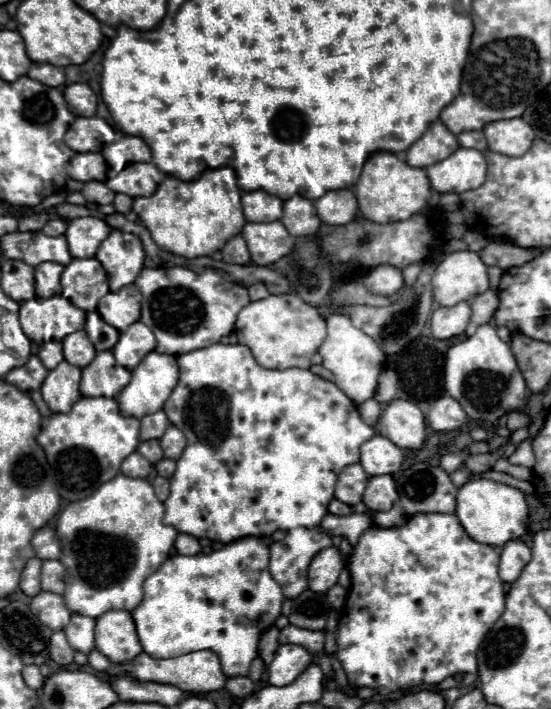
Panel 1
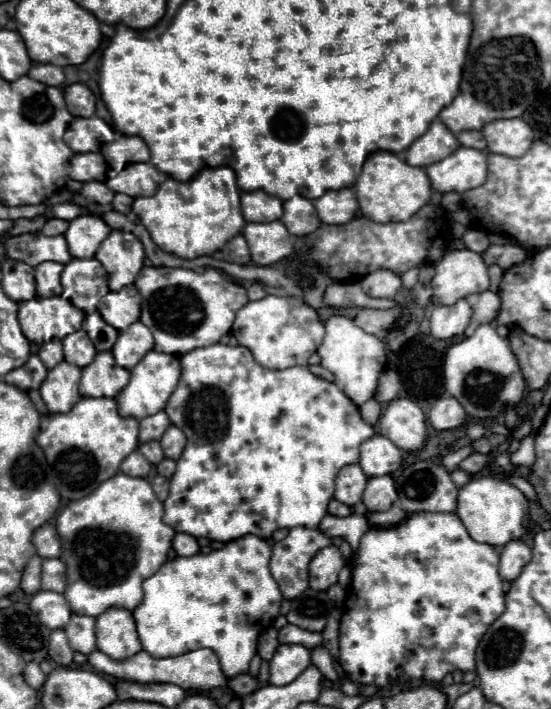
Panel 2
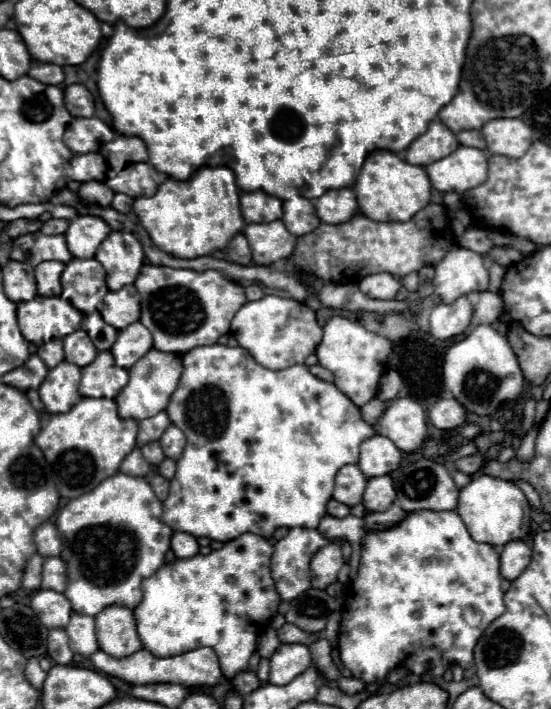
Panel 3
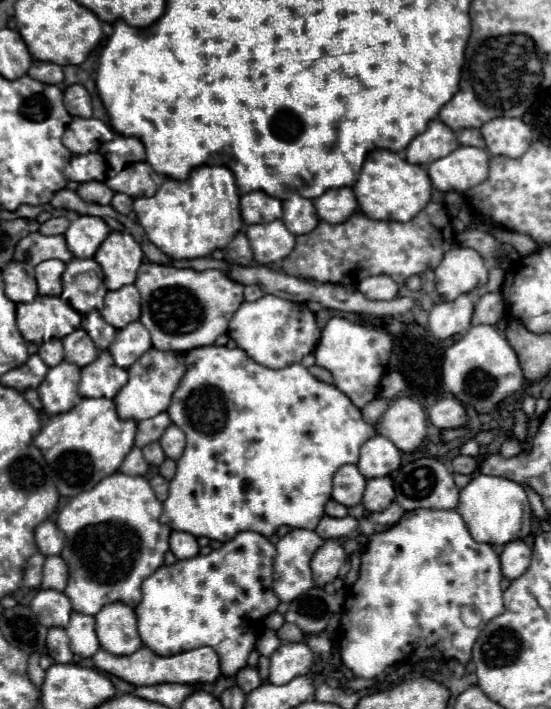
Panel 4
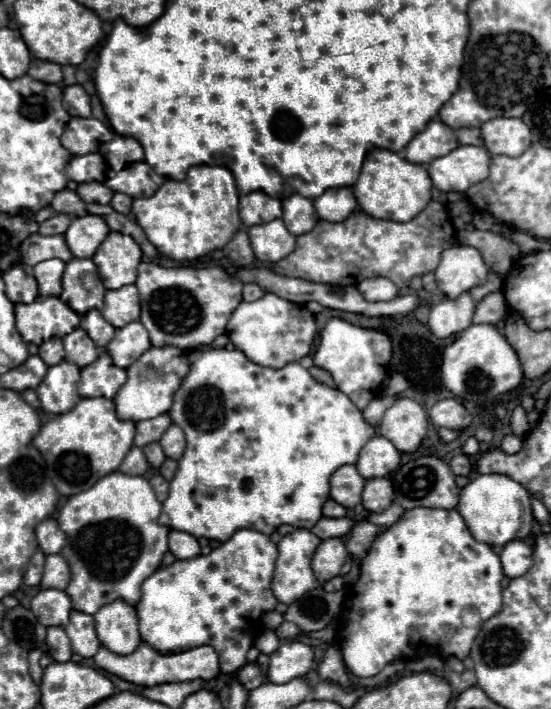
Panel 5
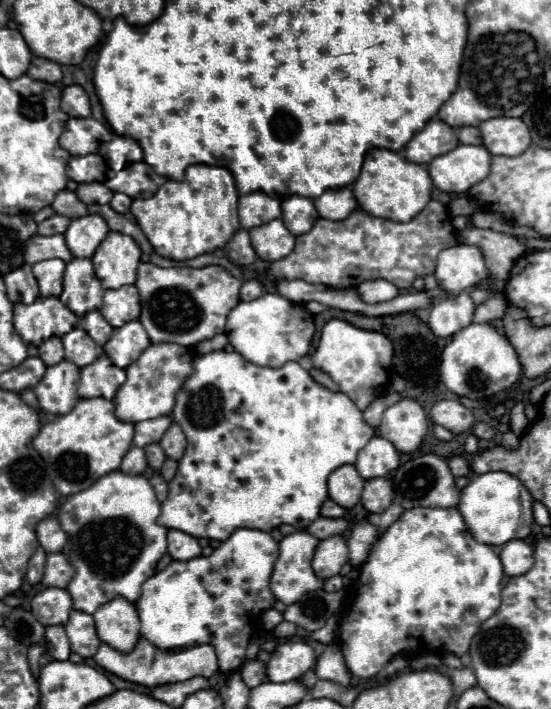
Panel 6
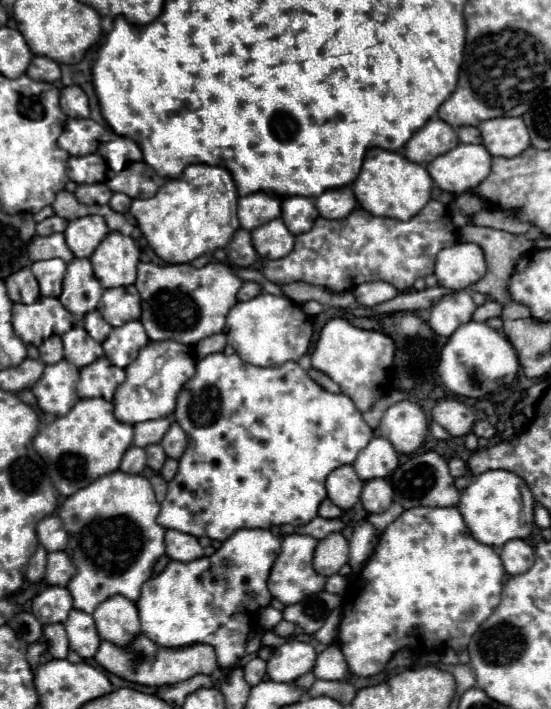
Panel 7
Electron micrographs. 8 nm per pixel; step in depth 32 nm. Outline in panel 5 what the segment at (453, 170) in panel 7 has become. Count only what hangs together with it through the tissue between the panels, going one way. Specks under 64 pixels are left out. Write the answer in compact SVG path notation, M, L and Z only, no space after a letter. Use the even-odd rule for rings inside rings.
M458 146L450 154L428 164L432 184L442 192L466 192L488 178L490 154L478 146Z

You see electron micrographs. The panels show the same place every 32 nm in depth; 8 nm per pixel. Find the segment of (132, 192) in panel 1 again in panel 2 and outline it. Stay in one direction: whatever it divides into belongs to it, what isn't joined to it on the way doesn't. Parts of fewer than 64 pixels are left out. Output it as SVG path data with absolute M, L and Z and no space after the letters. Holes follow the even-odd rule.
M148 162L148 164L128 164L118 176L106 180L106 184L114 192L138 198L138 196L152 196L164 180L166 174L162 174L154 164Z

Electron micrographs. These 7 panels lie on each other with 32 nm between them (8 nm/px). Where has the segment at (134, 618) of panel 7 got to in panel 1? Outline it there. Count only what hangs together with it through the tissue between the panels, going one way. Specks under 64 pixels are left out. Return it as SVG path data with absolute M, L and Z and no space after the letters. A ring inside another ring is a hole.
M110 610L96 618L96 650L114 664L130 664L142 652L130 612Z

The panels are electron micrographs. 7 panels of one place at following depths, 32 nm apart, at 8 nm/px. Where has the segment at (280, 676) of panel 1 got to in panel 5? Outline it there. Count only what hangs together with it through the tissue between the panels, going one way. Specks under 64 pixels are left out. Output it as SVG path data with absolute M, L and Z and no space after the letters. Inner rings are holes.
M284 642L274 654L270 654L268 680L274 684L286 684L298 676L306 676L314 666L314 650L304 642Z

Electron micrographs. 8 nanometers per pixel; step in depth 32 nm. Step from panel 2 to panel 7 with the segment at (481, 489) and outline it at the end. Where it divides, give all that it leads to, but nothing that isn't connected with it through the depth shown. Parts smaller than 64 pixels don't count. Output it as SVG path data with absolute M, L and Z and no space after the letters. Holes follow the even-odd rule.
M490 470L472 480L460 494L458 510L472 532L472 536L488 546L502 546L508 540L526 539L534 526L534 498L514 472L506 470Z

